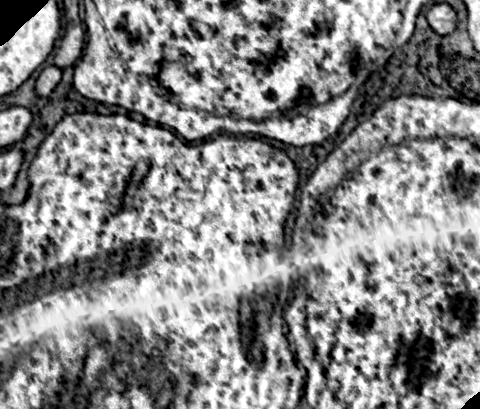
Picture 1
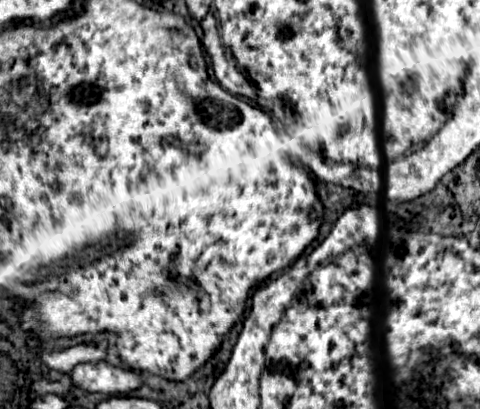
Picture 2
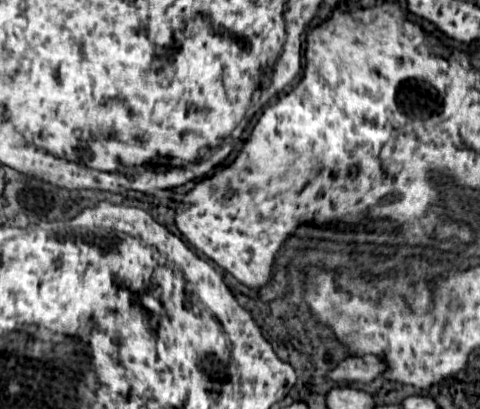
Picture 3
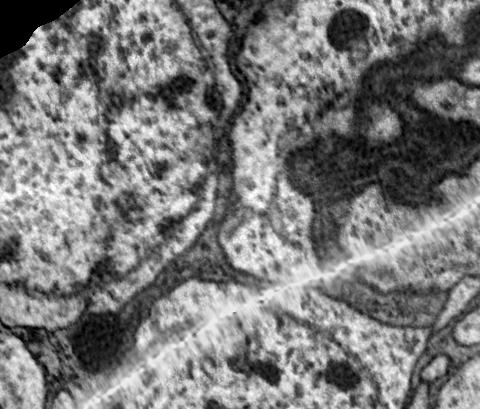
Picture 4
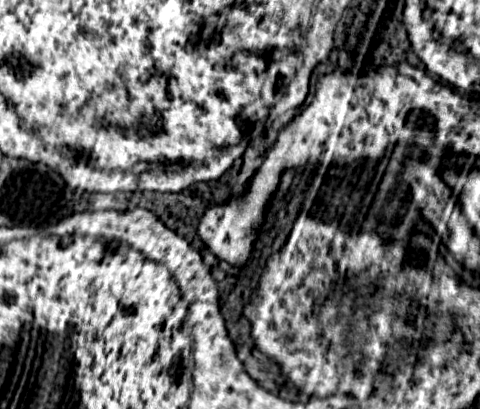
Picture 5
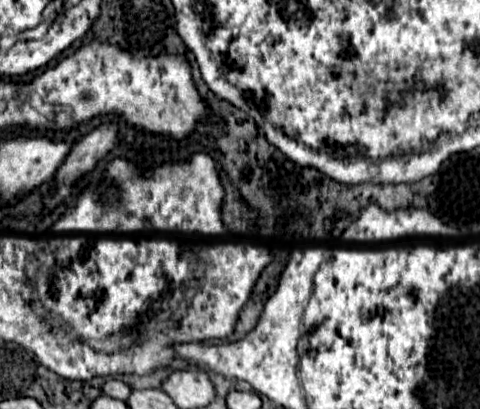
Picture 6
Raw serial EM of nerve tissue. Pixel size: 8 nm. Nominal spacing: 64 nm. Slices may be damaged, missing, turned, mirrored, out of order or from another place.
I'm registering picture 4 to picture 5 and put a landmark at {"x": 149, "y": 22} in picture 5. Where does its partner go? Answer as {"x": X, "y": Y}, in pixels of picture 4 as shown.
{"x": 68, "y": 119}

